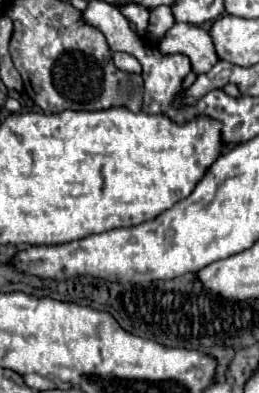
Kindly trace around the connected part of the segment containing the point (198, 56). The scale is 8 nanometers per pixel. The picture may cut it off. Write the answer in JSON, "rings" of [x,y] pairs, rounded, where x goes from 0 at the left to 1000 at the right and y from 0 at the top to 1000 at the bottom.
{"rings":[[[683,56],[614,102],[614,127],[629,137],[722,137],[753,188],[807,183],[846,153],[815,87],[761,61]]]}

